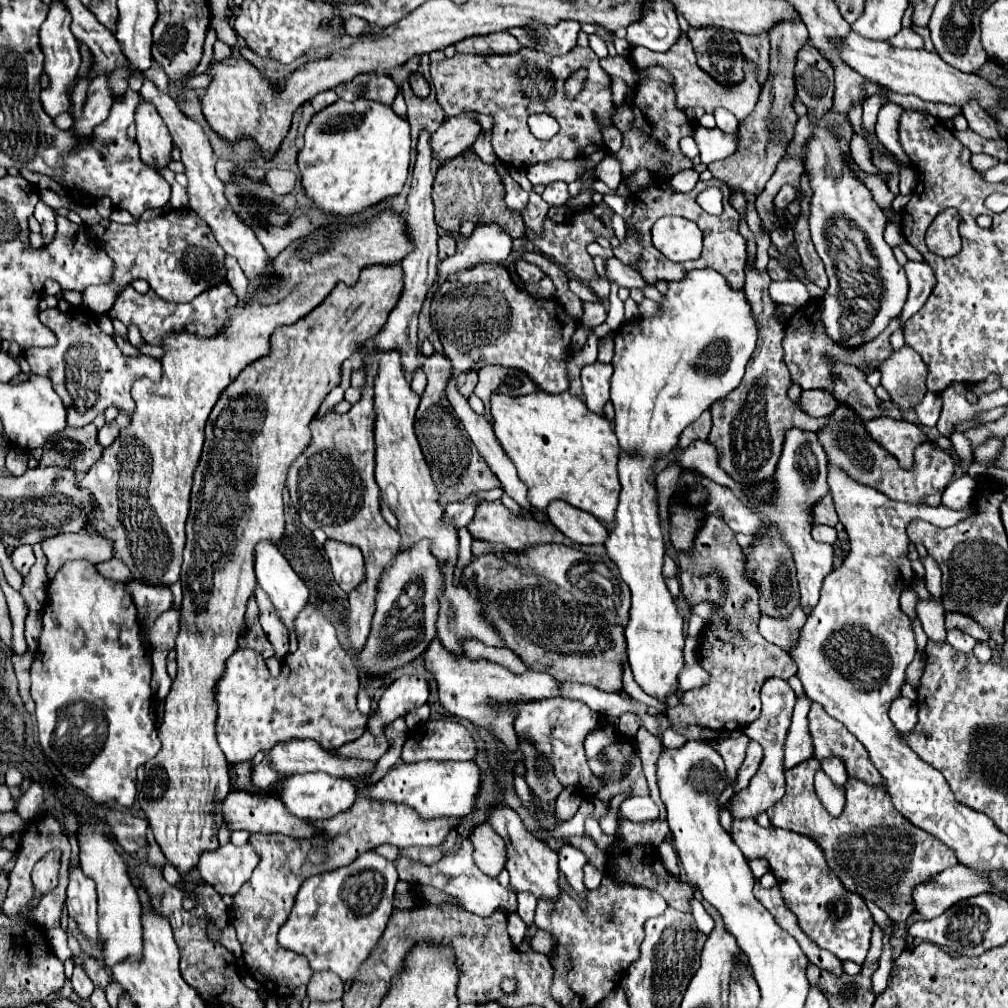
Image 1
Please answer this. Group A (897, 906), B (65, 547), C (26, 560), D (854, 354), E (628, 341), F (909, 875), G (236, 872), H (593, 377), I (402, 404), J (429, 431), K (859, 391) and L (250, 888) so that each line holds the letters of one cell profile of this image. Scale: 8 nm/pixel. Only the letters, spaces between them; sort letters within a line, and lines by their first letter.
A F
B
C
D
E
G
H
I
J
K
L

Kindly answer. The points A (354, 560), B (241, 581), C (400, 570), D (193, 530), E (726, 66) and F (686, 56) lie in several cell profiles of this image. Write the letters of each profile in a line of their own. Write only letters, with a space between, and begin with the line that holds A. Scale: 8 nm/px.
A
B D
C
E
F

